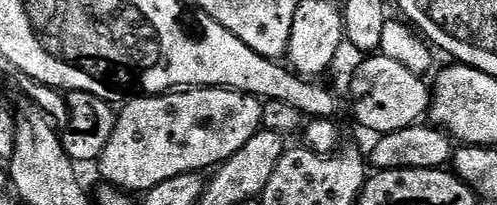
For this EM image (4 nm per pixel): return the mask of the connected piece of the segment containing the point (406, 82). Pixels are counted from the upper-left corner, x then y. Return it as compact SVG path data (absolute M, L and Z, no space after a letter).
M381 52L363 58L366 59L355 68L354 79L350 82L350 94L354 97L354 114L358 117L359 124L366 130L375 130L375 135L378 136L391 134L400 128L415 125L421 119L418 117L421 114L423 117L427 113L432 97L432 90L426 82L427 79L416 72L408 72L408 68L404 68L404 64L384 56Z

